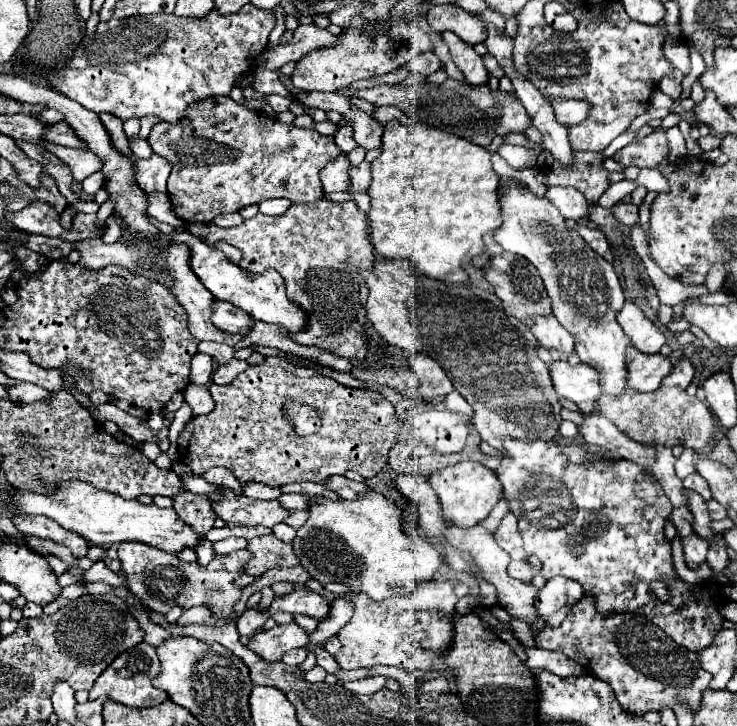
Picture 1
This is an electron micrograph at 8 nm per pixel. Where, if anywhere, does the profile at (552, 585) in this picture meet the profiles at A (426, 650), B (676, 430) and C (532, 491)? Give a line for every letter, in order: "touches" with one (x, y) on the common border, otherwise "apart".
A: apart
B: apart
C: touches (571, 579)

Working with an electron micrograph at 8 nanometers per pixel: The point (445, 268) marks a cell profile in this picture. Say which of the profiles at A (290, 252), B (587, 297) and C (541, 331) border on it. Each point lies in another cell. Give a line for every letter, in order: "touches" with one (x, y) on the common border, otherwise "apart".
A: touches (368, 236)
B: touches (500, 207)
C: apart

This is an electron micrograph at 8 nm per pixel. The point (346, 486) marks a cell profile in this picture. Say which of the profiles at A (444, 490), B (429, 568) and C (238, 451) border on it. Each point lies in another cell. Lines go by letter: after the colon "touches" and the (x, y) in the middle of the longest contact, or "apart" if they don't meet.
A: apart
B: touches (355, 498)
C: touches (331, 476)

